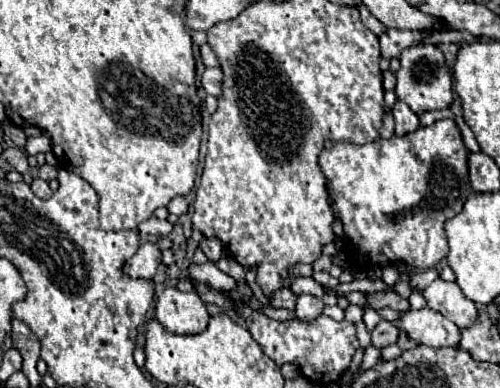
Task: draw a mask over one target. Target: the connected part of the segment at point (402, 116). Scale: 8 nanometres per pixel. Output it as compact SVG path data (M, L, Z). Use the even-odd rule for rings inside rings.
M397 101L395 107L391 109L391 113L393 113L393 119L395 119L395 135L397 137L413 133L419 127L417 115L403 101Z

